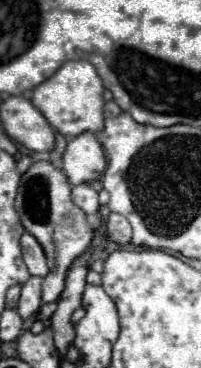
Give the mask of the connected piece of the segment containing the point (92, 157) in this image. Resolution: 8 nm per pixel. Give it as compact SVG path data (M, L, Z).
M84 132L72 138L64 152L64 174L70 184L98 180L106 170L106 156L94 132Z

